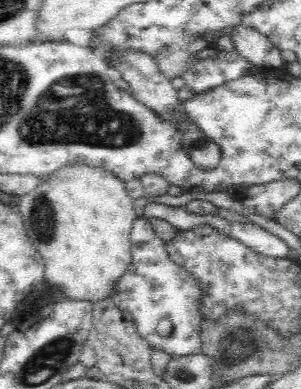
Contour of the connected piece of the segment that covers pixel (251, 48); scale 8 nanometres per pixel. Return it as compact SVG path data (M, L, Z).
M242 24L233 28L230 34L237 52L252 67L268 66L282 68L285 64L279 51L263 34Z

